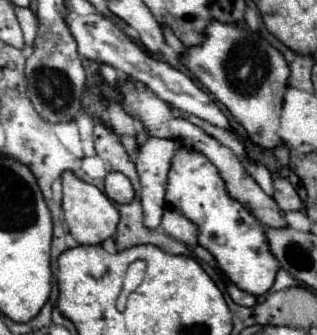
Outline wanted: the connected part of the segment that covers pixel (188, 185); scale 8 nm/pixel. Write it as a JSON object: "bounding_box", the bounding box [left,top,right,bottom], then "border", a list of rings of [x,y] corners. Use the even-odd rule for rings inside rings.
{"bounding_box":[166,147,280,297],"border":[[[178,147],[172,157],[172,165],[166,181],[166,205],[180,209],[188,221],[200,229],[198,245],[212,253],[218,265],[218,273],[224,281],[234,283],[238,289],[260,297],[274,285],[280,265],[272,251],[268,249],[266,227],[252,217],[252,211],[240,201],[228,197],[224,189],[224,179],[218,169],[202,153],[192,153],[192,149]]]}

